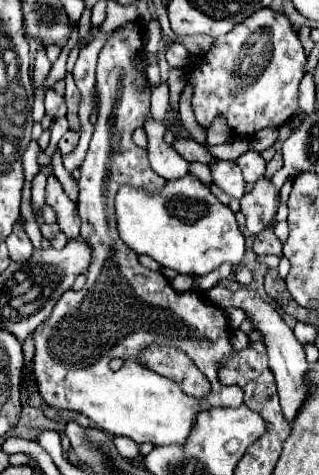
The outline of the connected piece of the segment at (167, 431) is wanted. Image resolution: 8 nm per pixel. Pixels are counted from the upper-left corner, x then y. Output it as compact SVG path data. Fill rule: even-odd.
M127 23L113 31L111 39L99 53L97 63L97 91L99 91L99 119L93 131L93 139L89 145L89 151L79 167L79 217L81 217L81 237L87 239L87 243L93 247L93 259L89 265L87 283L81 291L67 291L53 307L51 315L35 329L35 357L33 357L33 375L37 381L37 389L43 397L43 401L49 407L55 409L69 409L83 413L87 419L91 419L99 429L111 433L111 435L123 435L133 439L135 443L151 443L151 445L171 445L171 443L185 443L195 413L201 409L211 407L239 407L243 403L243 389L233 385L221 385L217 377L219 361L233 351L229 343L229 325L225 319L225 313L213 305L211 301L203 299L197 291L177 293L169 281L163 277L161 271L149 271L145 269L135 251L131 251L117 233L115 225L115 193L121 185L129 187L141 187L155 191L163 187L163 179L151 171L147 161L147 151L137 147L131 139L133 131L143 125L143 115L149 113L149 97L151 91L143 87L143 81L139 79L139 73L135 71L135 57L139 57L143 51L143 31L139 29L139 23ZM151 341L169 341L181 347L199 367L201 373L207 375L211 381L211 393L207 397L189 397L183 393L183 389L163 375L157 375L155 371L143 367L137 361L137 353L145 343ZM113 357L125 357L125 367L119 371L109 369L109 361Z

